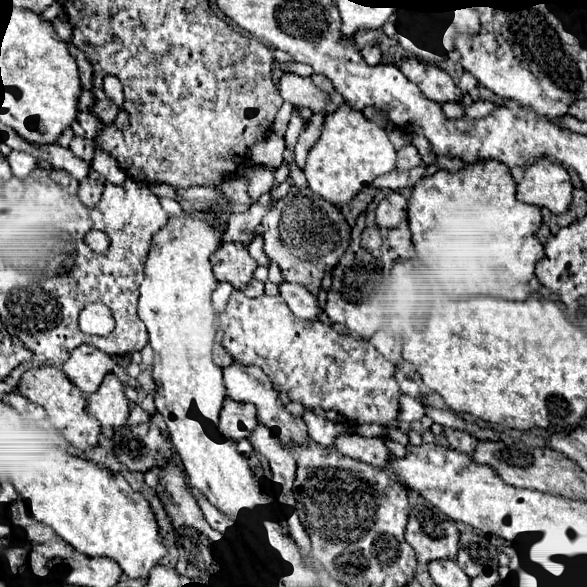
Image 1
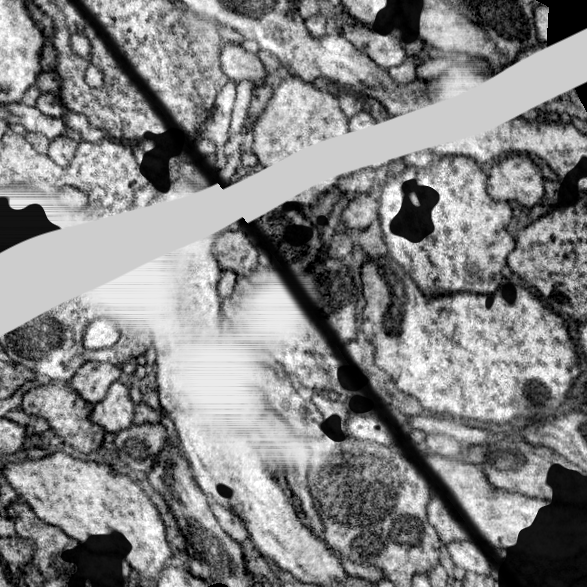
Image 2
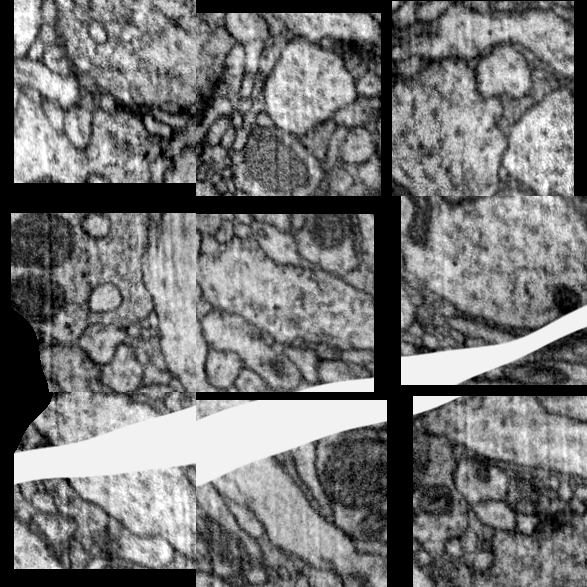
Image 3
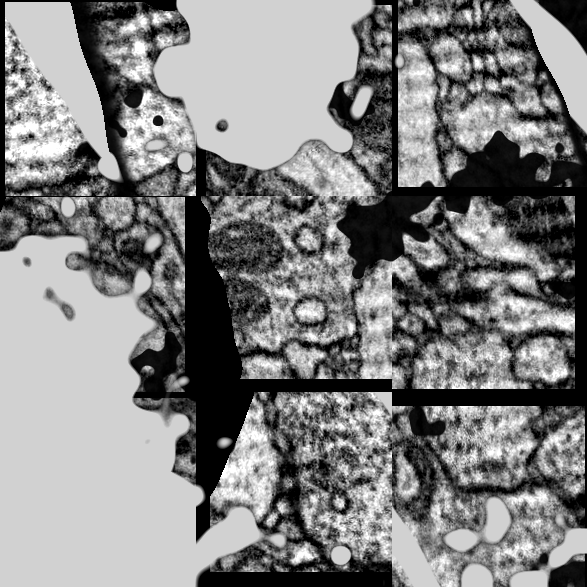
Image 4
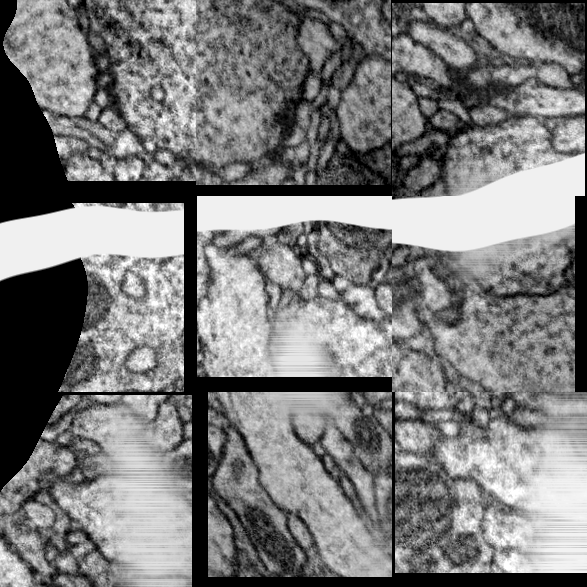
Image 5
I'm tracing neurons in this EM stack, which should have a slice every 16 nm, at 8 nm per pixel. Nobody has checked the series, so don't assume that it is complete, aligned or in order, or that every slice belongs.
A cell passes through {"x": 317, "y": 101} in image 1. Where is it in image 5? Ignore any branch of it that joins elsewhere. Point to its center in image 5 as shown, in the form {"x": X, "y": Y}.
{"x": 316, "y": 41}

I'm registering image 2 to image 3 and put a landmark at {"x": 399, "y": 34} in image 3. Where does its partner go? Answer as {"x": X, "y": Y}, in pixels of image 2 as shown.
{"x": 398, "y": 90}

